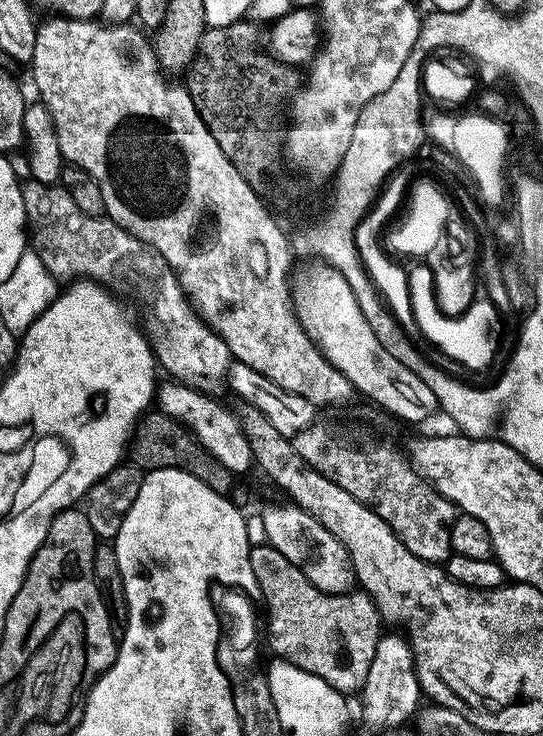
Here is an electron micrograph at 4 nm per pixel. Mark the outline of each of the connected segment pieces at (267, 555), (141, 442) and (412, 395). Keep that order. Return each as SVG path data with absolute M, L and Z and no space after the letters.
M267 542L250 547L250 570L254 570L258 596L264 599L264 612L268 615L266 644L271 655L310 674L318 674L318 678L322 678L322 682L330 682L334 690L345 694L359 693L366 682L370 662L374 662L374 650L378 650L382 635L382 621L372 599L363 590L342 594L323 593L307 580L306 574L298 566Z
M149 410L139 418L138 427L134 432L134 448L135 444L136 457L134 460L141 469L173 468L182 470L186 474L194 474L194 478L206 482L206 486L210 486L210 490L225 494L231 491L234 478L226 470L226 466L222 466L222 462L218 462L218 458L214 458L214 454L207 452L188 429L170 419L165 412Z
M319 263L300 269L297 267L290 280L292 306L308 337L352 383L353 389L361 392L366 399L373 400L377 409L393 417L396 415L400 420L424 420L432 411L435 413L438 405L434 390L430 390L430 386L426 386L414 370L402 366L390 350L380 345L378 334L370 330L366 314L362 314L362 306L358 306L358 298L354 298L354 290L350 290L350 282L346 282L346 278L342 278L340 271L331 264Z

